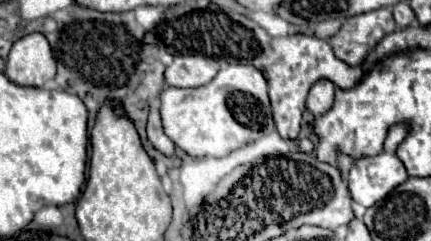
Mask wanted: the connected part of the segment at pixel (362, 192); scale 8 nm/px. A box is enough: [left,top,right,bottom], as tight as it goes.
[347,142,407,208]

